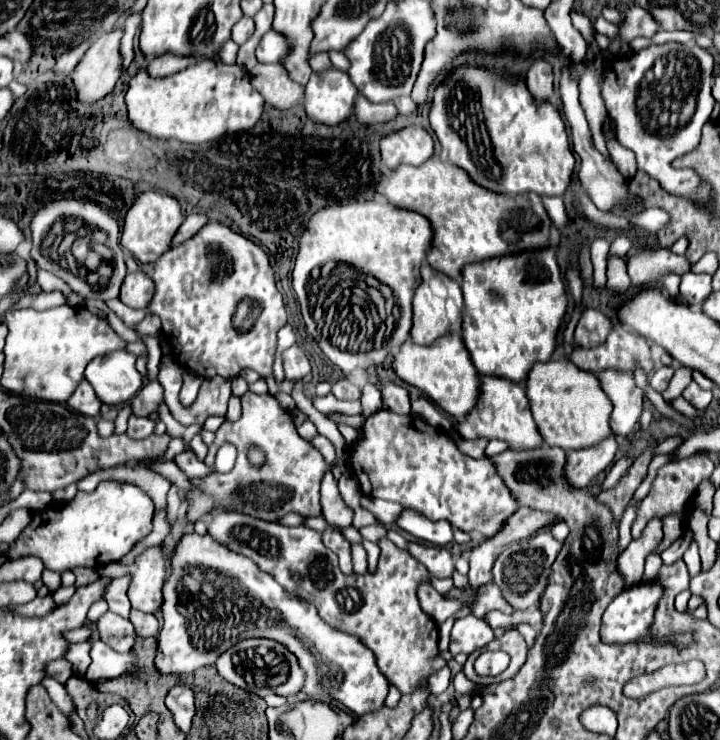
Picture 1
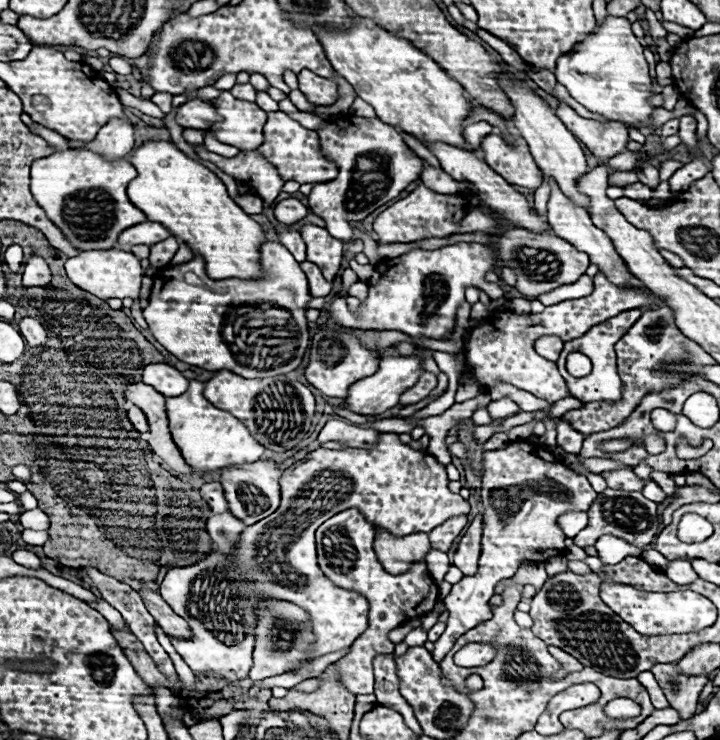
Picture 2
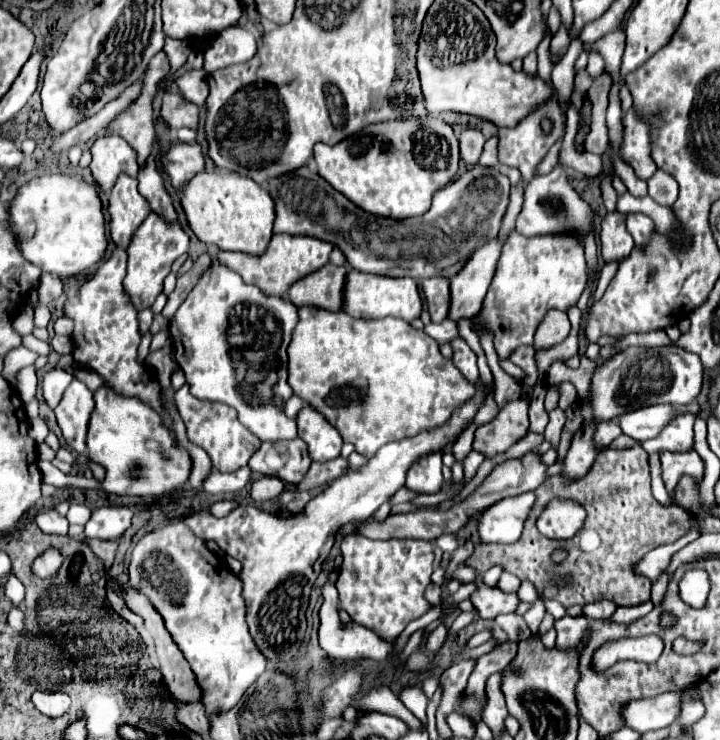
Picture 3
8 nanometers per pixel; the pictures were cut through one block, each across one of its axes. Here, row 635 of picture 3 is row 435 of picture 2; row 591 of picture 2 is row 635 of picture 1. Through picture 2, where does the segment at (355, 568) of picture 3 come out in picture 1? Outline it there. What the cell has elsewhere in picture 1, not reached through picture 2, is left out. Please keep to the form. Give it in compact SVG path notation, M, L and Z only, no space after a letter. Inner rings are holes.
M190 534L190 538L182 536L180 544L176 546L170 568L172 572L166 580L166 596L162 604L164 628L158 636L158 654L154 660L160 672L168 672L168 674L194 672L196 668L214 664L216 658L224 650L232 648L240 640L270 638L270 640L282 642L290 652L296 654L298 664L304 670L304 686L300 694L308 696L310 700L320 700L320 702L336 700L342 706L346 706L350 712L354 712L356 716L380 710L384 706L384 698L390 686L384 674L378 670L374 654L356 636L344 634L328 626L318 616L312 604L292 596L270 574L262 572L250 558L224 548L208 534Z

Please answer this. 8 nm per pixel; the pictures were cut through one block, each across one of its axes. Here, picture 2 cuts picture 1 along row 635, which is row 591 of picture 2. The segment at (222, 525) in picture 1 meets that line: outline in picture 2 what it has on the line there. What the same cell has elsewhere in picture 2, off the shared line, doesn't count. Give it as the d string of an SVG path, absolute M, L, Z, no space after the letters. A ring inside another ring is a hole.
M344 510L326 520L316 530L318 546L318 566L320 570L342 588L352 588L354 592L368 598L368 628L352 644L352 652L338 660L338 678L352 694L374 694L374 672L372 658L378 654L392 654L394 642L390 642L390 630L398 628L406 620L422 616L434 608L438 602L438 586L430 578L426 562L414 562L410 569L398 576L384 572L382 564L374 552L376 526L366 522L366 518L356 510Z

